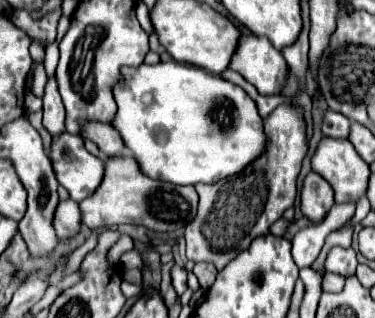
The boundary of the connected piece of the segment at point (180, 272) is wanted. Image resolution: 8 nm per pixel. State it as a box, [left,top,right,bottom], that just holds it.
[170,264,186,296]

